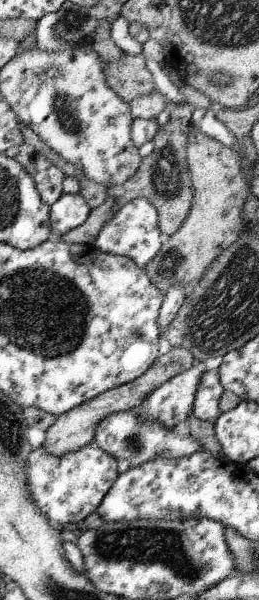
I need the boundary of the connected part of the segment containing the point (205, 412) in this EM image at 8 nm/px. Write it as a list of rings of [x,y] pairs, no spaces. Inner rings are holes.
[[[219,368],[206,370],[198,384],[191,414],[205,422],[218,417],[221,414],[218,410],[218,401],[222,392]]]

